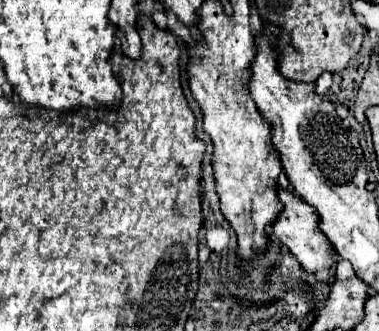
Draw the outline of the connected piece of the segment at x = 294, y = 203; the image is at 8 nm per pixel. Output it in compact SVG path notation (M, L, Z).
M278 188L278 198L284 204L284 210L278 216L278 222L274 222L272 226L274 230L272 238L284 244L296 256L296 260L300 262L306 274L312 274L318 282L332 282L336 260L332 258L332 244L328 242L328 238L324 238L324 232L320 230L320 218L316 210L312 210L312 206L308 206L302 198L282 188Z

